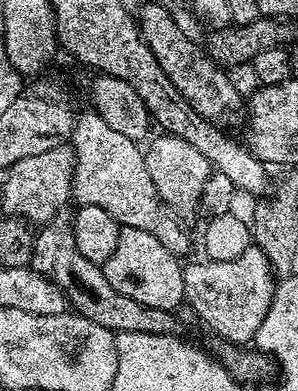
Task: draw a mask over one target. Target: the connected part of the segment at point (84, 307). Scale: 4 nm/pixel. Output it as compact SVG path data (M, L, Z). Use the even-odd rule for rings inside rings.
M67 217L51 218L39 227L31 267L64 290L75 313L94 320L94 324L102 324L102 328L122 334L150 332L175 335L179 331L176 329L179 328L180 322L175 318L177 315L173 311L150 308L146 304L138 304L138 300L130 300L130 296L122 296L122 292L118 292L118 288L114 288L114 284L106 280L103 269L86 260L86 256L82 256L82 252L78 250L74 228Z

